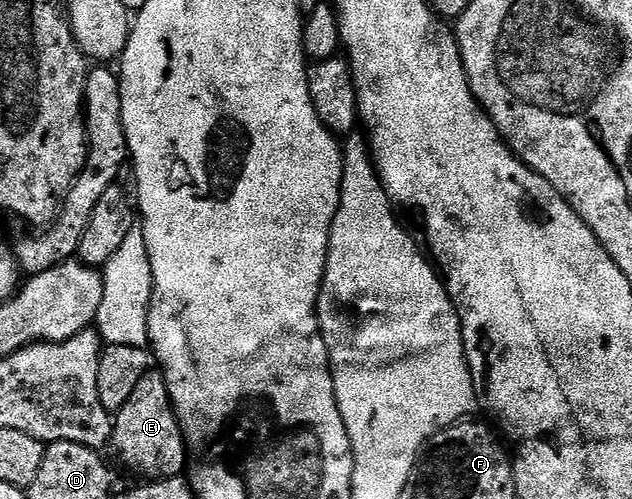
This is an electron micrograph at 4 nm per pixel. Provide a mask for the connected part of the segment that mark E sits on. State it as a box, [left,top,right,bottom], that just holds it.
[108,368,188,476]

